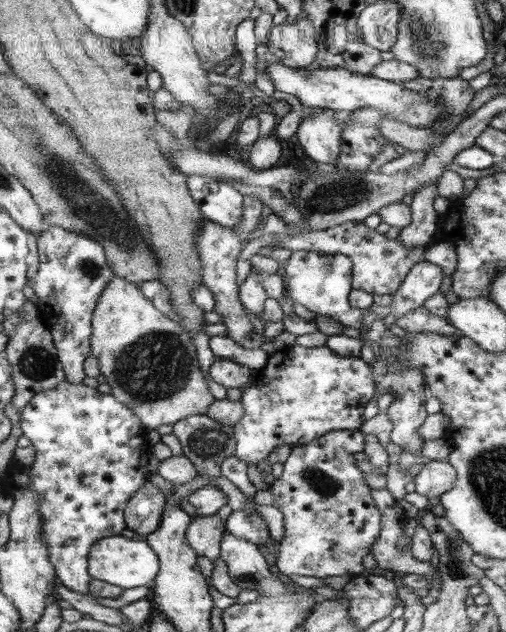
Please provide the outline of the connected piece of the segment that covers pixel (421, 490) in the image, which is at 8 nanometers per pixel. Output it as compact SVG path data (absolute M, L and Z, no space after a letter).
M428 461L412 482L416 486L416 494L428 498L436 498L454 489L458 479L456 469L450 463L443 461Z

